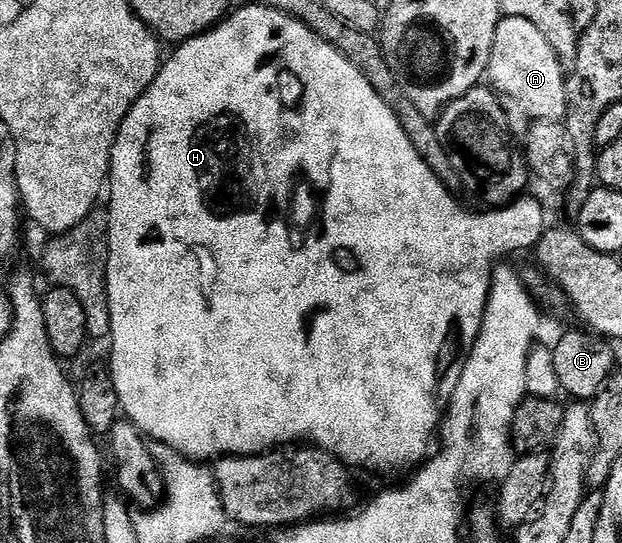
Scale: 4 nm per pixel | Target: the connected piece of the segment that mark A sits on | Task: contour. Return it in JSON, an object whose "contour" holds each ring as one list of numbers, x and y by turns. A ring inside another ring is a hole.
{"contour":[[505,16,495,30,495,42,491,46,491,62,487,80,501,96,515,98,523,110,527,110,530,121,564,121,567,110,565,97,566,69,551,50,547,38,527,22,527,18]]}

